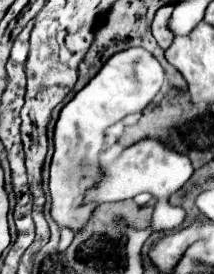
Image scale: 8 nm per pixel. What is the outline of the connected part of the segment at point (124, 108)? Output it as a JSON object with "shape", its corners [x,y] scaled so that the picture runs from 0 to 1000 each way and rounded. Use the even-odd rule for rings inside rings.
{"shape":[[[617,172],[495,223],[458,274],[280,405],[280,434],[252,471],[252,573],[234,602],[243,792],[271,821],[318,821],[364,843],[411,807],[439,755],[364,755],[383,741],[393,697],[467,653],[458,566],[486,536],[486,478],[589,420],[664,405],[757,310],[766,252],[720,215],[720,201],[664,172]],[[355,807],[383,814],[364,821]]]}

